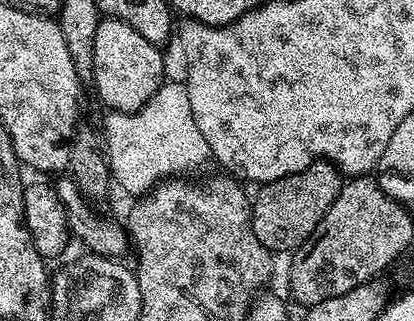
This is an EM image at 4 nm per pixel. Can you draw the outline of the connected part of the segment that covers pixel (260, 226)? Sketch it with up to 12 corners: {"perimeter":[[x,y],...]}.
{"perimeter":[[329,161],[261,185],[250,221],[272,254],[309,240],[344,183]]}

